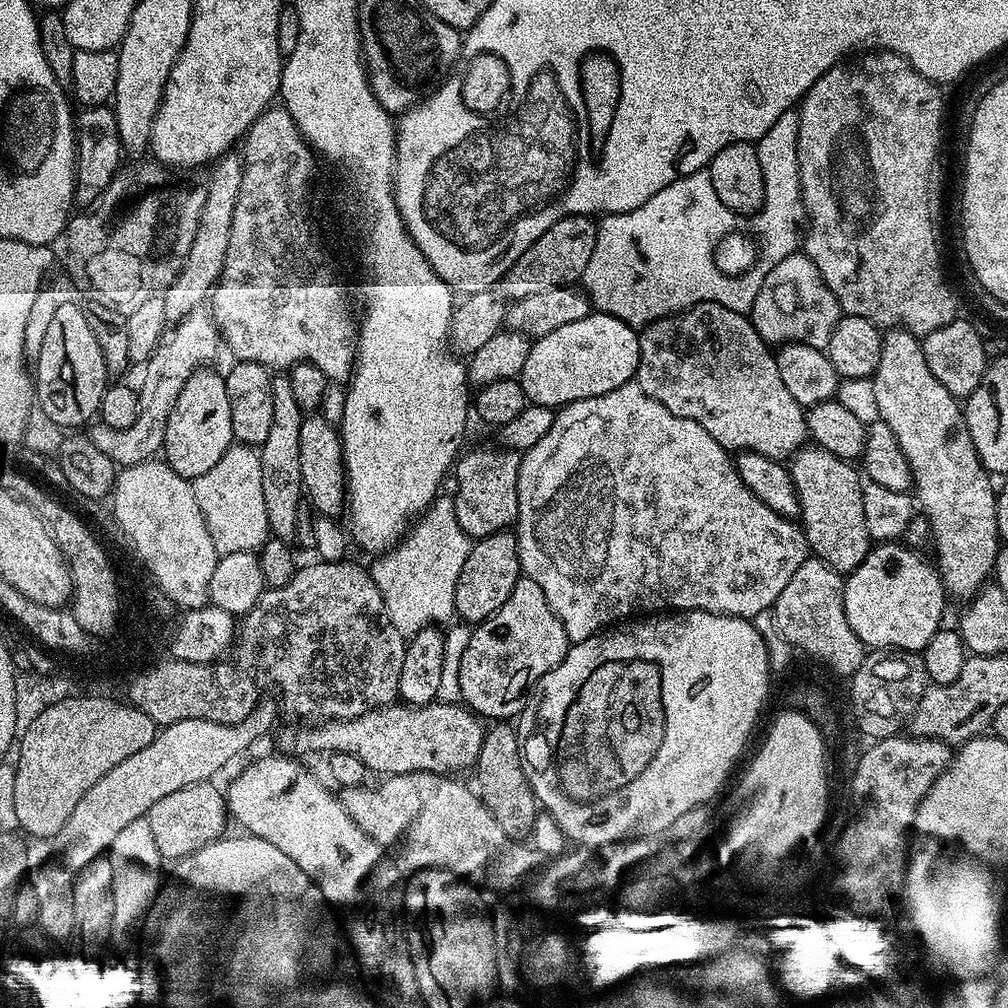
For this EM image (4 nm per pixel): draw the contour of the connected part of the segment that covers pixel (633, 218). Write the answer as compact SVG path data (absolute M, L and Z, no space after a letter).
M707 171L686 174L670 182L666 190L658 190L658 194L642 202L642 206L629 212L605 215L599 221L594 254L590 254L590 262L586 262L583 291L588 293L593 309L631 324L637 330L702 302L718 302L735 312L751 313L758 290L763 285L760 276L766 276L768 268L760 264L762 270L740 272L740 268L752 264L752 256L736 256L732 244L728 244L724 236L732 236L741 223L741 217L730 211L718 194L714 194L714 182L710 182Z

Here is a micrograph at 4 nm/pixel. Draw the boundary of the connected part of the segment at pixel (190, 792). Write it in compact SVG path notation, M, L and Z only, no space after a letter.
M212 780L194 782L194 786L182 786L182 790L174 790L174 794L166 794L166 798L158 798L158 802L150 806L146 819L158 845L158 854L165 861L179 862L225 835L230 813L225 793L214 785Z

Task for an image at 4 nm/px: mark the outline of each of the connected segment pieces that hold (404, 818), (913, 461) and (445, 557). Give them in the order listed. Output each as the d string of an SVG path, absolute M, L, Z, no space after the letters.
M403 772L377 780L377 784L365 782L343 789L340 801L346 814L378 842L401 873L443 868L473 886L504 892L542 863L538 849L511 840L479 795L459 784L459 779L438 772Z
M888 330L883 333L883 344L881 346L881 360L874 375L871 377L874 382L874 395L878 397L878 410L880 411L880 419L886 422L886 426L890 426L890 430L894 430L894 438L898 438L898 446L902 446L902 454L906 454L906 462L912 471L912 488L914 489L914 499L918 505L919 511L928 520L928 525L932 531L932 544L936 548L935 567L940 573L940 580L944 583L945 593L949 597L952 596L961 602L967 602L989 583L992 576L992 567L996 561L996 555L1000 553L1002 541L998 534L998 522L996 521L996 494L997 489L992 488L990 474L982 466L982 462L978 458L978 450L974 446L974 442L970 438L970 430L966 426L966 418L964 417L964 409L961 401L950 394L950 390L946 390L946 386L942 386L942 382L938 382L938 378L934 378L934 374L930 374L930 366L926 366L926 358L924 357L923 343L912 332L903 330Z
M439 495L429 510L415 521L416 526L390 550L381 555L390 566L392 580L376 580L392 624L405 638L411 638L433 624L443 624L455 615L454 590L469 557L472 545L457 522L456 503L451 496Z

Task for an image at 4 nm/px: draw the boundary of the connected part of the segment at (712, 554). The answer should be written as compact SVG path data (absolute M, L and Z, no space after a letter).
M635 382L618 386L618 390L610 390L601 396L565 404L555 413L550 430L533 448L523 453L520 461L518 514L514 531L521 573L542 586L542 594L546 594L550 610L554 610L554 614L562 622L572 644L582 642L617 622L627 621L643 613L640 612L643 608L648 614L660 614L665 610L691 610L756 618L759 612L764 612L767 608L769 611L775 605L778 594L782 594L782 589L786 587L786 582L794 578L794 570L798 570L798 566L802 566L802 562L810 556L803 527L789 517L780 516L770 510L770 506L763 504L744 485L742 478L736 473L736 465L729 449L714 442L714 438L710 438L710 434L706 434L706 430L702 430L698 422L683 420L670 414L670 410L666 410L662 402L650 398L650 394L646 394L646 390L642 390L642 386Z

